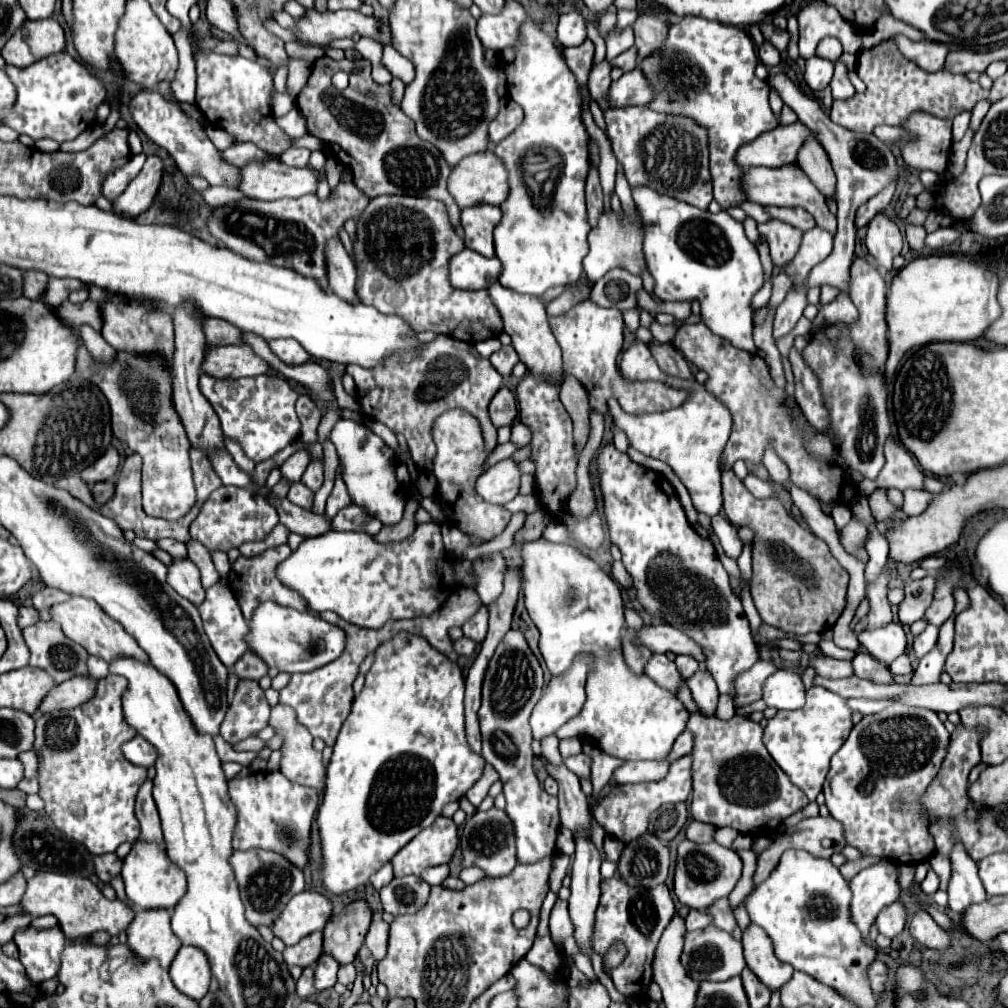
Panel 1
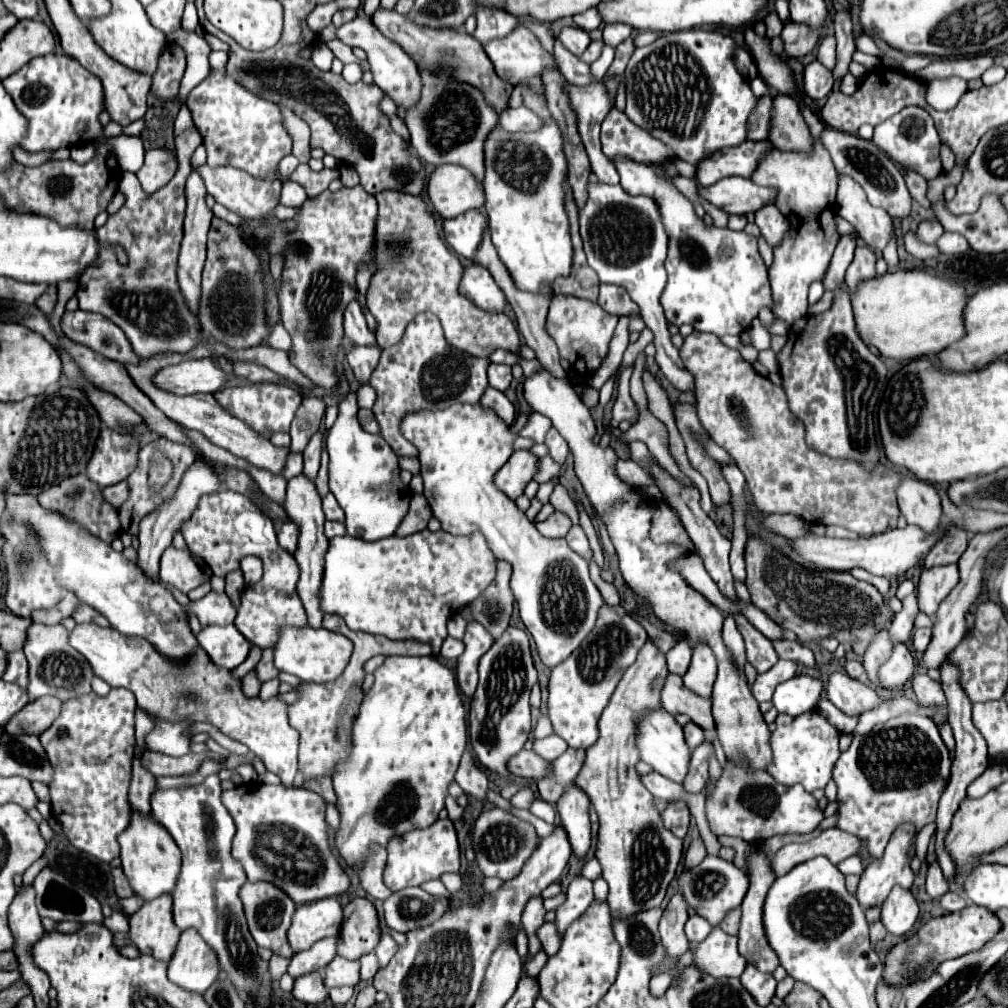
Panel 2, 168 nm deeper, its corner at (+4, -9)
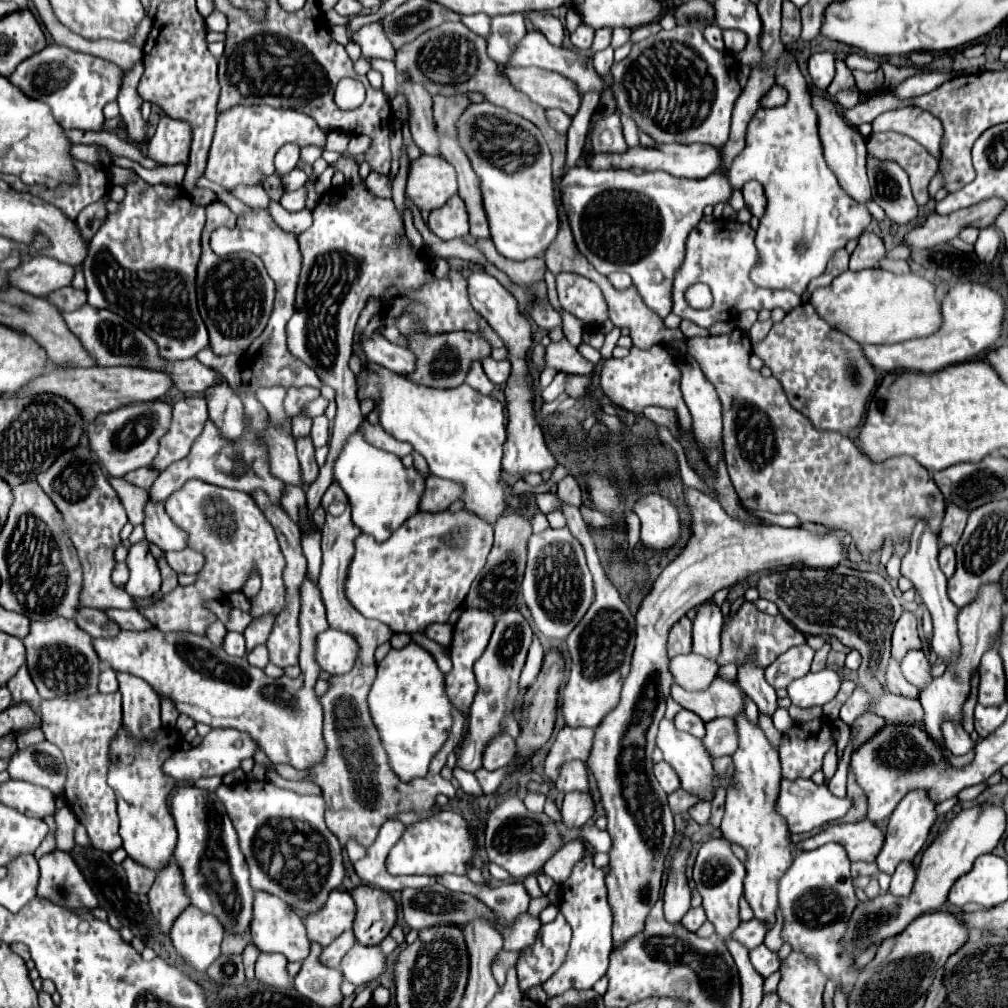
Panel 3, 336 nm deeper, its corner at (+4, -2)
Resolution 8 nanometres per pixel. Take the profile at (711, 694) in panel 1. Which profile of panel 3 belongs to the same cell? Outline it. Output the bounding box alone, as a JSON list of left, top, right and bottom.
[693,604,723,662]

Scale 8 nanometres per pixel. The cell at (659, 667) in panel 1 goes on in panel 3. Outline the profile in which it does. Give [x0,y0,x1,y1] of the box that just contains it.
[671,678,743,722]

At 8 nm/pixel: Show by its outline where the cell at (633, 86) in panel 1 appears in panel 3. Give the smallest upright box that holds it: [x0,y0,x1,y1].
[503,68,581,116]

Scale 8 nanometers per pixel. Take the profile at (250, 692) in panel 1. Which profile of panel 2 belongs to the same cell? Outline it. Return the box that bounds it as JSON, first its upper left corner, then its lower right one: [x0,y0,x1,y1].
[243,669,261,695]

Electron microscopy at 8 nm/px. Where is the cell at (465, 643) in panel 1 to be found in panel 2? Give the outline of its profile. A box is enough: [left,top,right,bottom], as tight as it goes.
[439,637,465,659]

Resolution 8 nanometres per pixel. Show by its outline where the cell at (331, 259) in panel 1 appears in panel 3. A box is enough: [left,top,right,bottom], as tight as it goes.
[359,332,415,374]

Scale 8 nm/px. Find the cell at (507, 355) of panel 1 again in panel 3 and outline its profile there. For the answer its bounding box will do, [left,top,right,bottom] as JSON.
[481,356,511,384]

